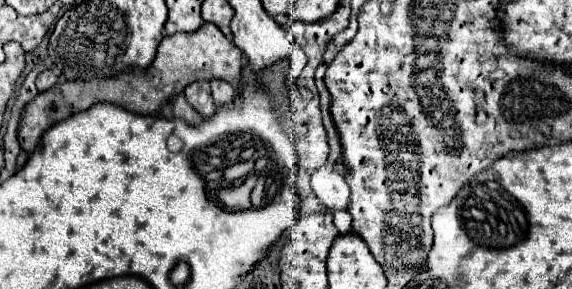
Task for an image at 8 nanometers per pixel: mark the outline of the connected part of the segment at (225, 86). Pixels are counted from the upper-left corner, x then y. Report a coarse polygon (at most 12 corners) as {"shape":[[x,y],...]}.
{"shape":[[213,79],[211,91],[217,107],[231,105],[231,83]]}

